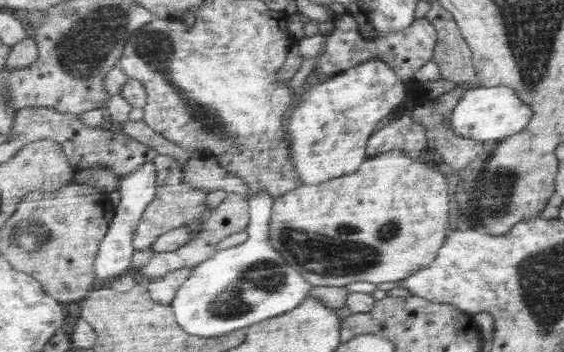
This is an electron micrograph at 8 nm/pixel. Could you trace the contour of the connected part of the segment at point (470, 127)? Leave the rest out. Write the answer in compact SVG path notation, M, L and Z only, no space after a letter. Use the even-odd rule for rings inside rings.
M480 86L478 89L474 88L474 90L468 90L462 94L462 98L455 107L454 113L450 114L449 120L452 131L456 131L465 139L498 141L526 129L532 116L534 116L532 106L522 102L520 96L516 96L516 92L512 88Z

